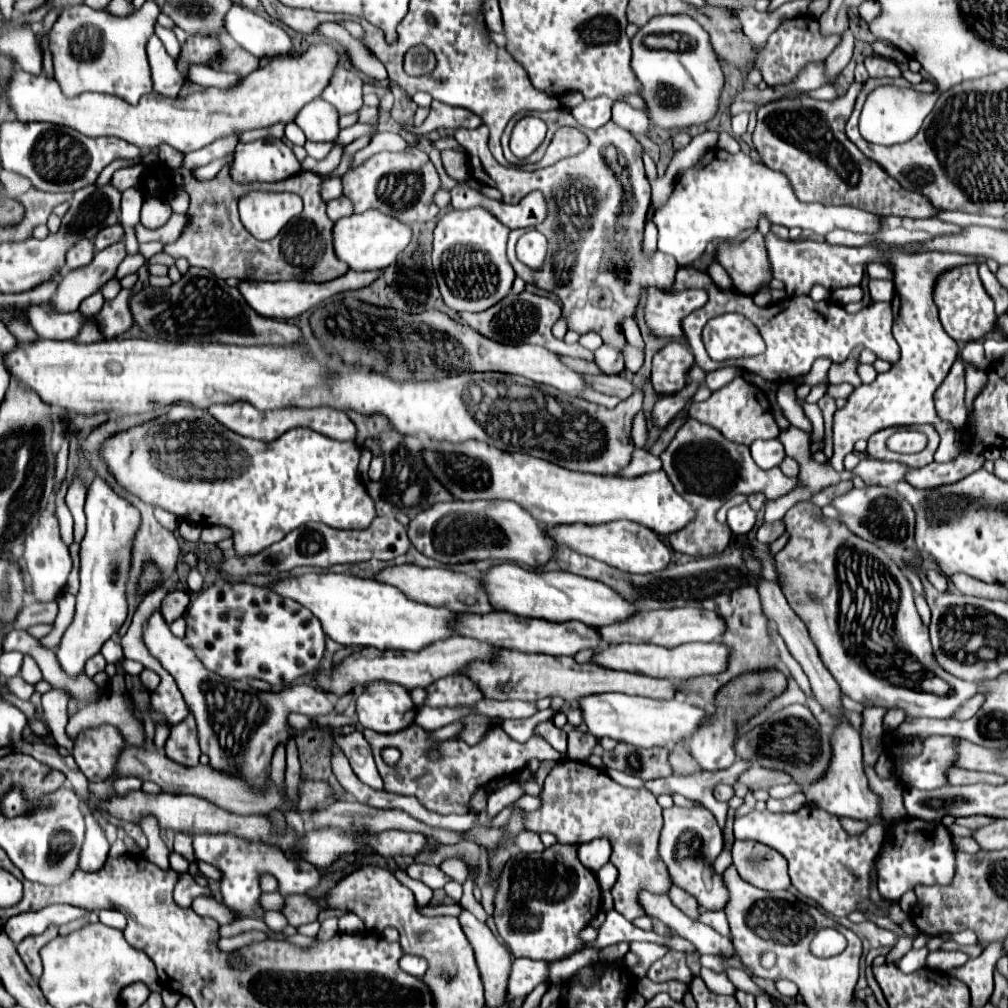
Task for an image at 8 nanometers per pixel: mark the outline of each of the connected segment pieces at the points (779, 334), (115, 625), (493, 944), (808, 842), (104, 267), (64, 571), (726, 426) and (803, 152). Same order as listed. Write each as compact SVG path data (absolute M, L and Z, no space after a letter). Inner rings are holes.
M713 287L713 293L709 293L709 301L705 309L697 309L697 313L691 313L685 317L685 335L687 343L695 355L695 363L703 371L713 371L725 365L735 365L739 369L747 369L753 373L759 373L761 377L775 381L775 383L785 383L795 379L797 375L809 373L811 365L815 359L825 357L831 359L833 363L843 363L855 347L863 347L873 351L879 359L897 363L899 361L899 345L891 335L891 325L893 325L893 313L889 303L871 303L863 307L857 313L847 313L843 305L831 303L831 301L821 301L815 303L809 295L797 295L797 297L785 297L783 301L771 303L767 307L757 307L753 303L753 297L749 295L733 295L731 291L723 291L719 287ZM723 313L741 313L745 315L757 329L759 335L763 337L767 349L761 355L755 357L741 357L741 359L729 359L723 363L713 361L701 341L701 331L706 323L713 317L723 315Z
M99 475L93 477L87 491L87 533L81 541L81 589L77 593L77 609L73 623L67 627L57 645L61 669L77 677L83 673L87 659L101 651L101 645L119 631L127 619L127 581L131 569L131 549L135 533L141 527L139 509L119 497L113 487Z
M467 909L459 915L463 933L477 953L477 965L485 985L485 1005L501 1007L507 995L507 979L511 969L511 953L495 939L491 929Z
M803 805L791 815L749 813L735 819L735 839L755 839L777 849L789 861L791 885L805 897L817 901L829 915L847 917L853 911L887 917L887 911L871 899L871 871L881 849L881 829L849 835L839 819L815 805Z
M117 243L103 251L97 251L91 263L69 271L61 277L55 295L49 299L49 305L57 313L77 311L79 303L97 293L109 279L113 279L119 263L125 259L125 245Z
M43 513L39 517L37 527L25 537L23 543L25 551L23 551L23 561L27 565L31 583L33 583L33 595L37 601L51 601L57 599L57 595L65 589L67 585L67 577L71 573L73 561L71 561L71 553L69 547L63 543L61 539L61 531L59 531L59 519L53 513Z
M740 375L721 389L717 389L707 401L691 403L689 417L715 427L717 431L721 431L725 439L733 443L741 443L741 445L751 445L755 439L773 439L775 437L775 419L771 413L771 403L765 399L765 393L761 389Z
M855 81L837 101L817 101L801 95L797 99L773 101L759 107L753 145L761 155L761 161L769 169L783 173L789 179L797 199L805 203L819 201L821 205L849 205L881 217L935 217L939 209L933 207L925 195L903 189L885 173L885 169L867 159L845 135L845 123L851 117L861 89L863 85Z

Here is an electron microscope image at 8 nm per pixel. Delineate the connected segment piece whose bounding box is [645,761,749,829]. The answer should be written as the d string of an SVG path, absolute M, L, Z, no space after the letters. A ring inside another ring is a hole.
M735 761L729 769L717 771L717 773L691 773L691 775L671 775L667 779L657 779L657 781L647 781L645 789L649 789L655 797L659 795L675 795L681 793L687 799L699 801L705 805L715 817L721 829L725 829L725 819L727 819L727 807L725 803L717 803L713 797L713 787L719 783L729 783L733 785L739 777L741 771L745 771L749 765L745 761Z

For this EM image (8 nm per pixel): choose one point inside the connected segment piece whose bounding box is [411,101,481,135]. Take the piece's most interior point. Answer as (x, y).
(441, 116)

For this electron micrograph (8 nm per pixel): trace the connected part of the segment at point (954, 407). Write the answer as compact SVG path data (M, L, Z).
M957 359L935 393L935 409L937 415L945 421L951 421L957 431L965 431L967 415L961 415L961 401L965 393L965 365Z

